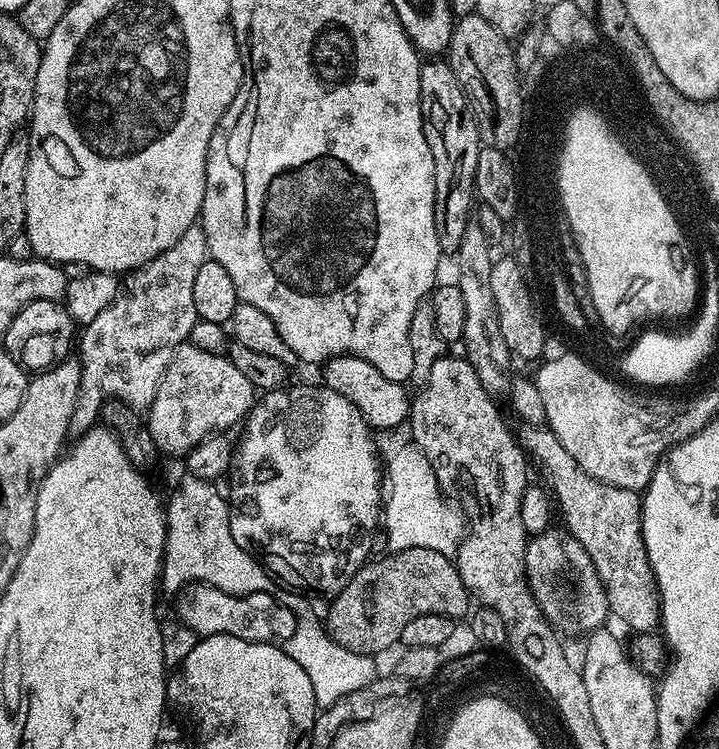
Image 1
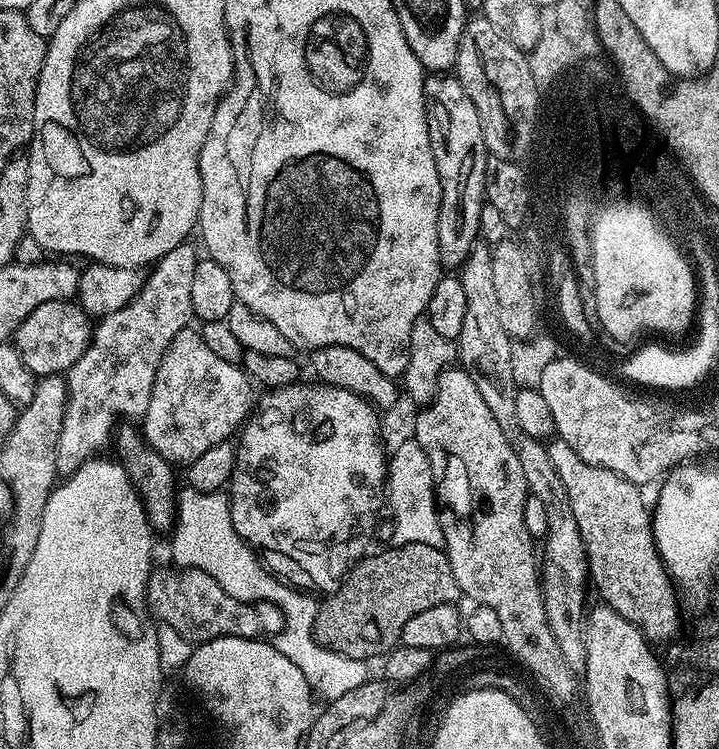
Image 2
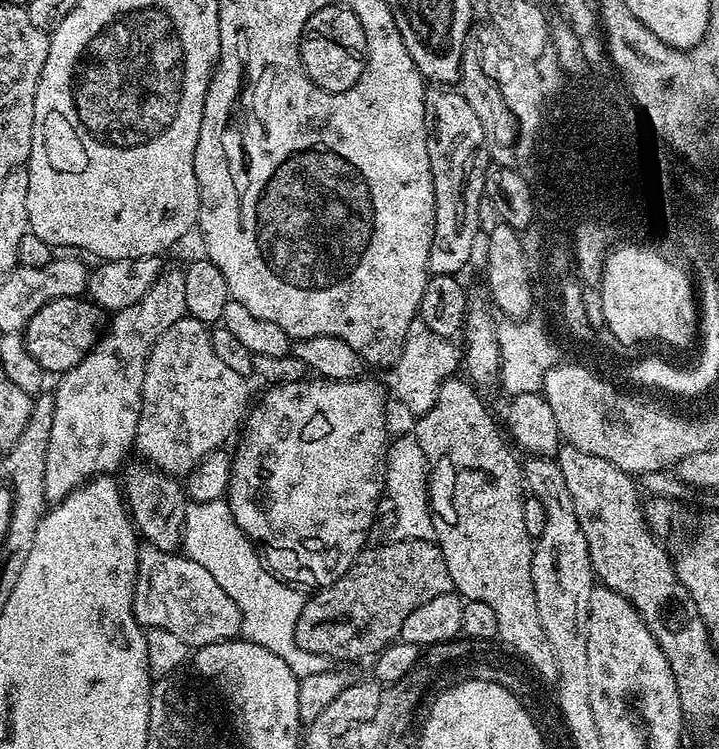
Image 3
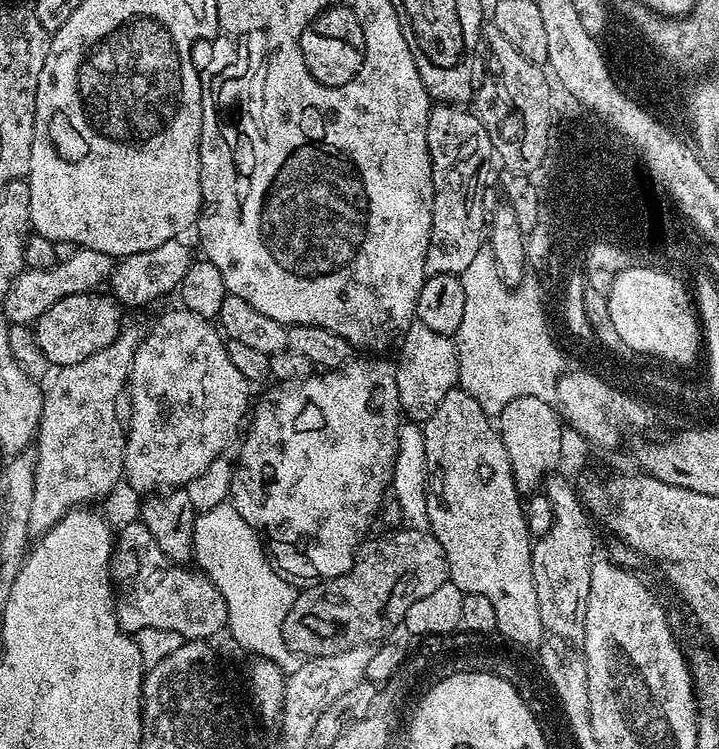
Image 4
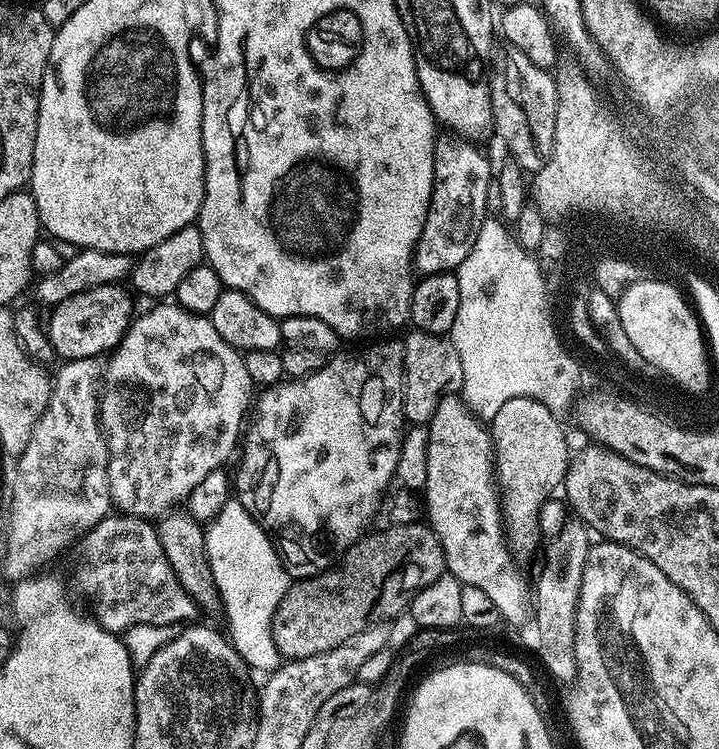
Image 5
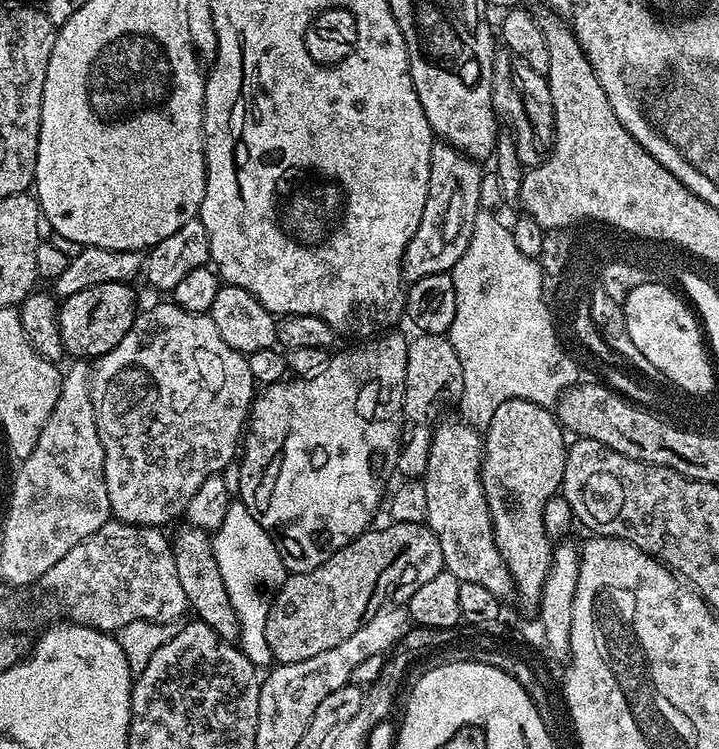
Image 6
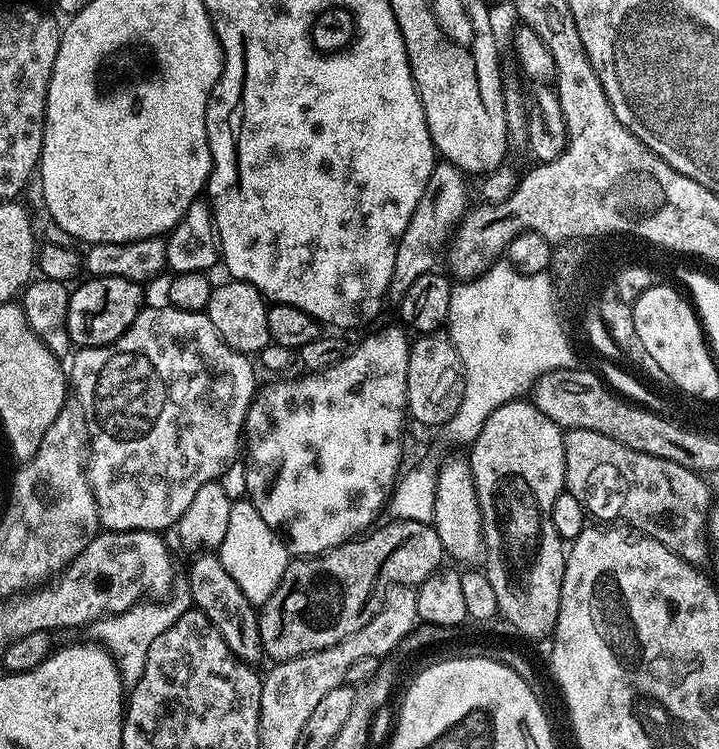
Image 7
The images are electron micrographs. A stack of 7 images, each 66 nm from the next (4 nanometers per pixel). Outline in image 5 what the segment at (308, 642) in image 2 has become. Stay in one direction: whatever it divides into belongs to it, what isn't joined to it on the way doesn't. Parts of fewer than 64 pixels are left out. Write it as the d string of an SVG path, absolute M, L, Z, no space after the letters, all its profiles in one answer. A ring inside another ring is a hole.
M230 498L216 517L207 521L204 536L210 572L219 592L222 611L228 619L228 639L253 673L275 672L282 663L274 635L276 611L288 592L290 577L271 536L235 498Z

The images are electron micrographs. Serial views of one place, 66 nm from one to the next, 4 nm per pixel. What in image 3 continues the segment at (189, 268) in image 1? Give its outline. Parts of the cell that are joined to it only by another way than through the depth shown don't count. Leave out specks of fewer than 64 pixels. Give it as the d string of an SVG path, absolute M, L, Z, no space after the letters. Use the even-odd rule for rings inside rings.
M179 267L171 268L160 273L156 284L150 286L150 290L146 290L146 294L142 294L134 306L126 306L126 310L115 313L107 321L106 331L101 335L100 341L84 355L82 362L63 373L57 379L60 380L57 384L55 381L51 393L54 414L50 422L50 446L46 446L44 478L45 498L49 505L59 504L74 489L97 476L115 473L125 463L127 452L133 451L138 418L144 406L144 367L148 364L148 355L152 353L158 338L166 334L168 327L186 314L186 278Z

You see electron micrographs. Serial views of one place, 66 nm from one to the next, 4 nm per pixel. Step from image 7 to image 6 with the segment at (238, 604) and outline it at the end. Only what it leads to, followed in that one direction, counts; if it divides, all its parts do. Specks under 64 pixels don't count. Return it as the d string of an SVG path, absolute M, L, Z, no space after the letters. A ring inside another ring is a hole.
M182 524L182 527L175 534L171 535L170 543L172 545L174 564L177 567L178 580L182 585L182 590L186 593L191 611L197 614L195 617L201 623L210 625L228 643L237 641L240 635L240 624L237 622L237 615L230 603L230 596L226 591L226 584L222 580L222 574L219 573L217 560L214 558L211 535L206 531L202 531L200 527Z

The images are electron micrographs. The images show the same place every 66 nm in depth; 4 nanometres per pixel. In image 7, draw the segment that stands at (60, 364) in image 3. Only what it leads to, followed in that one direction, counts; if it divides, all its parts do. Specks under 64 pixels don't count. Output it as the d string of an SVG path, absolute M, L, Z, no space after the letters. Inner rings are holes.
M93 276L85 281L85 284L77 283L68 298L68 333L72 343L77 349L113 344L145 307L145 289L133 280L113 276Z

